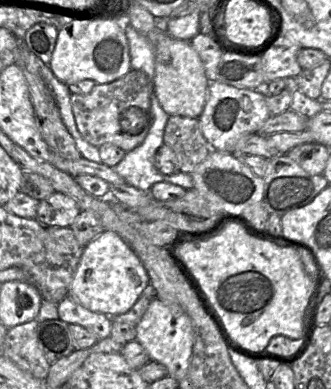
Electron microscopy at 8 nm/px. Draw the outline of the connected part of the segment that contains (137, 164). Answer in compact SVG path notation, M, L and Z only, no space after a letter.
M155 104L155 119L144 141L135 149L126 152L124 158L112 167L128 185L148 192L157 182L165 181L183 187L193 188L190 174L178 172L172 175L160 173L154 165L154 156L164 144L163 134L169 115Z

